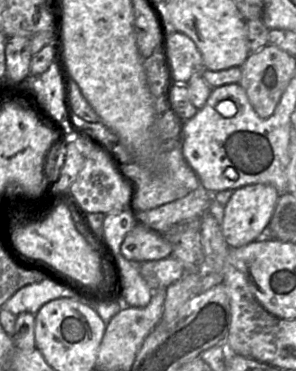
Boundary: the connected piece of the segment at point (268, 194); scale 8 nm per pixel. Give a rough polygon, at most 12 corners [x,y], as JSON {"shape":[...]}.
{"shape":[[267,184],[234,190],[222,235],[238,248],[263,236],[279,196]]}

